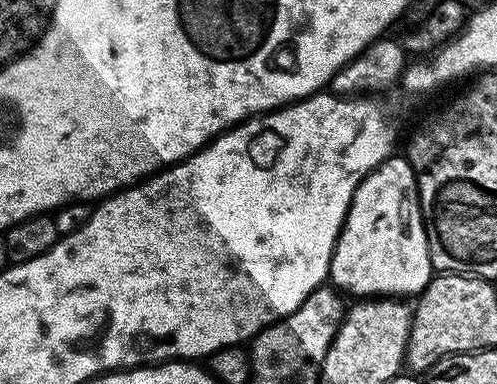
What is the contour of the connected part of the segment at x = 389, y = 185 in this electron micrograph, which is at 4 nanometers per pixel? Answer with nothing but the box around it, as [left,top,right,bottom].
[330,154,433,297]

